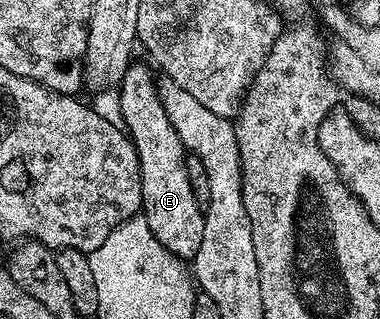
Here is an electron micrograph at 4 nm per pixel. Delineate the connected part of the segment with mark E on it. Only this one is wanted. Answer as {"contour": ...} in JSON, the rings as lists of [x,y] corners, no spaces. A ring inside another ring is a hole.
{"contour":[[[133,63],[125,71],[123,80],[117,86],[119,93],[119,113],[123,116],[122,124],[129,134],[135,150],[139,156],[141,167],[141,179],[143,180],[143,207],[141,215],[149,223],[149,231],[153,231],[155,238],[175,257],[180,259],[194,259],[197,255],[197,247],[201,247],[201,235],[205,235],[204,206],[193,195],[193,187],[189,187],[189,175],[187,174],[188,154],[183,148],[177,131],[173,131],[173,123],[169,121],[169,115],[165,115],[165,107],[161,103],[159,86],[156,74],[151,74],[145,66]]]}

